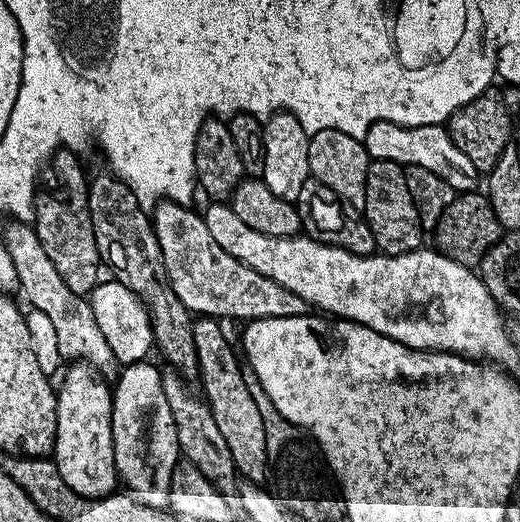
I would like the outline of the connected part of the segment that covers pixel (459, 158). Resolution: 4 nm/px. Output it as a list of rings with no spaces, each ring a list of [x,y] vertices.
[[[378,121],[369,127],[365,138],[368,158],[377,161],[392,161],[404,167],[416,165],[433,171],[433,175],[441,175],[445,183],[456,191],[471,191],[480,184],[481,174],[468,157],[453,143],[443,125],[422,125],[409,127],[408,125],[394,125],[388,121]]]

